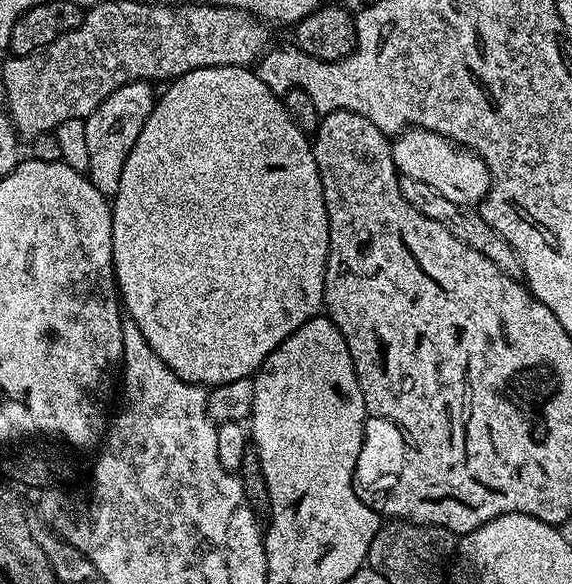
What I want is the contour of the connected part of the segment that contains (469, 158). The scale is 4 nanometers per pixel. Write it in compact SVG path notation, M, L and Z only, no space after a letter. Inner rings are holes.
M423 127L409 128L397 136L392 143L392 157L398 166L399 176L416 177L416 181L432 185L440 197L448 197L448 201L463 209L481 204L490 188L490 174L477 151L471 151L445 135L437 135Z

